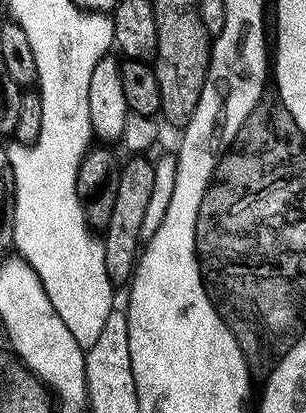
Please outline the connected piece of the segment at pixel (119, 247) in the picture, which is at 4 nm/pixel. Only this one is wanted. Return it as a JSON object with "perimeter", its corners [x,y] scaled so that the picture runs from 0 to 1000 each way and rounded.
{"perimeter":[[[438,373],[428,387],[395,400],[386,412],[379,450],[379,499],[366,499],[366,528],[353,528],[353,547],[340,557],[340,644],[353,654],[353,673],[376,692],[408,690],[438,666],[438,642],[458,617],[458,579],[464,542],[484,528],[477,513],[490,504],[490,482],[503,475],[503,407],[474,387],[477,378]]]}

